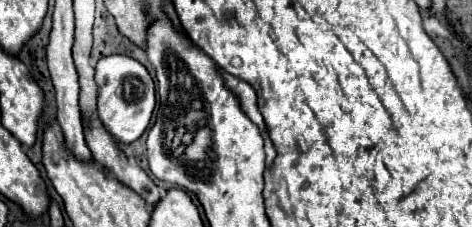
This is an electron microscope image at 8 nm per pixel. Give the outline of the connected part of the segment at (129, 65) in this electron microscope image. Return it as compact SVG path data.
M106 56L96 64L96 84L98 84L98 120L120 144L132 144L134 140L138 140L148 128L152 110L156 106L154 82L148 70L134 58Z

